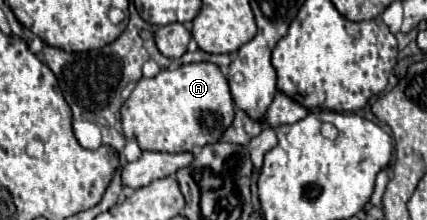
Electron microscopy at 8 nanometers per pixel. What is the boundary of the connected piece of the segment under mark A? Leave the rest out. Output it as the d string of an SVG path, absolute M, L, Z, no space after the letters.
M194 62L194 64L184 64L176 70L162 70L154 78L140 78L120 112L122 112L124 136L136 140L142 150L178 154L178 152L192 152L198 146L202 148L206 144L216 144L222 132L234 120L234 100L230 94L228 80L224 78L224 74L216 64Z

